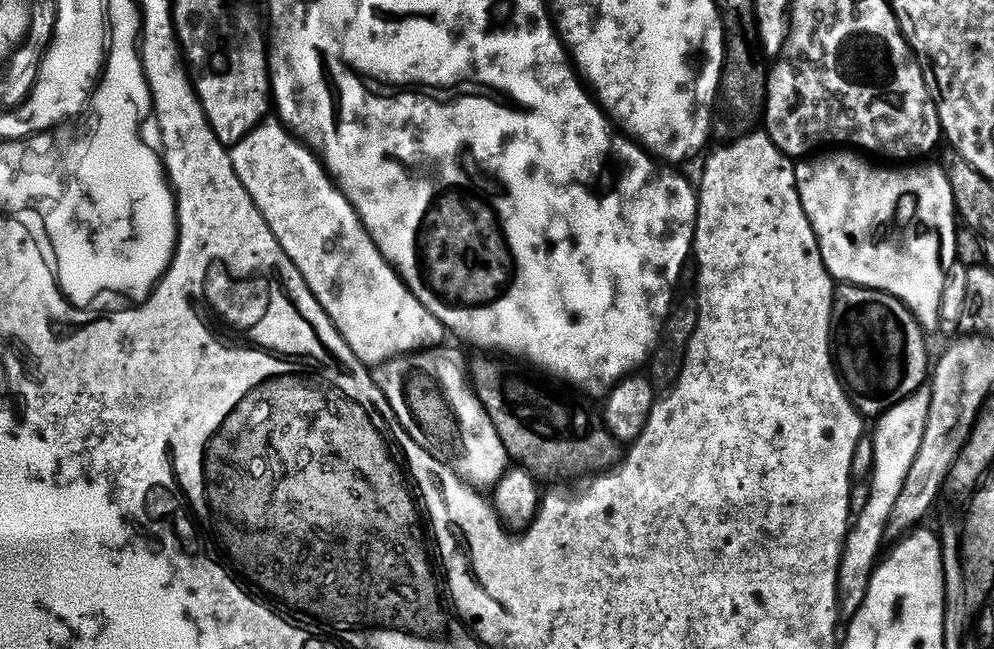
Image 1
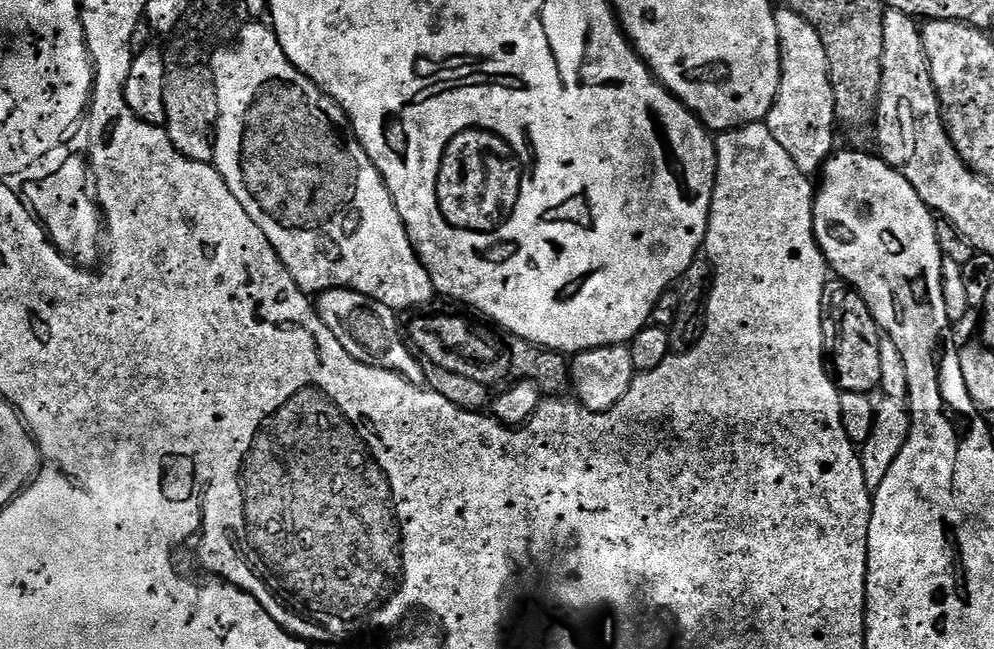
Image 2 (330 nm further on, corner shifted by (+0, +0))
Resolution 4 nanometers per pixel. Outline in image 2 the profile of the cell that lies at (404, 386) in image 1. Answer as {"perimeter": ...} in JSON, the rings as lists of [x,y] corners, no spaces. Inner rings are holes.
{"perimeter":[[[331,288],[319,293],[314,300],[316,313],[326,322],[330,334],[342,342],[346,354],[366,366],[397,372],[412,384],[425,383],[424,371],[410,347],[402,328],[395,324],[397,309],[386,306],[366,294],[358,294],[349,288]]]}

